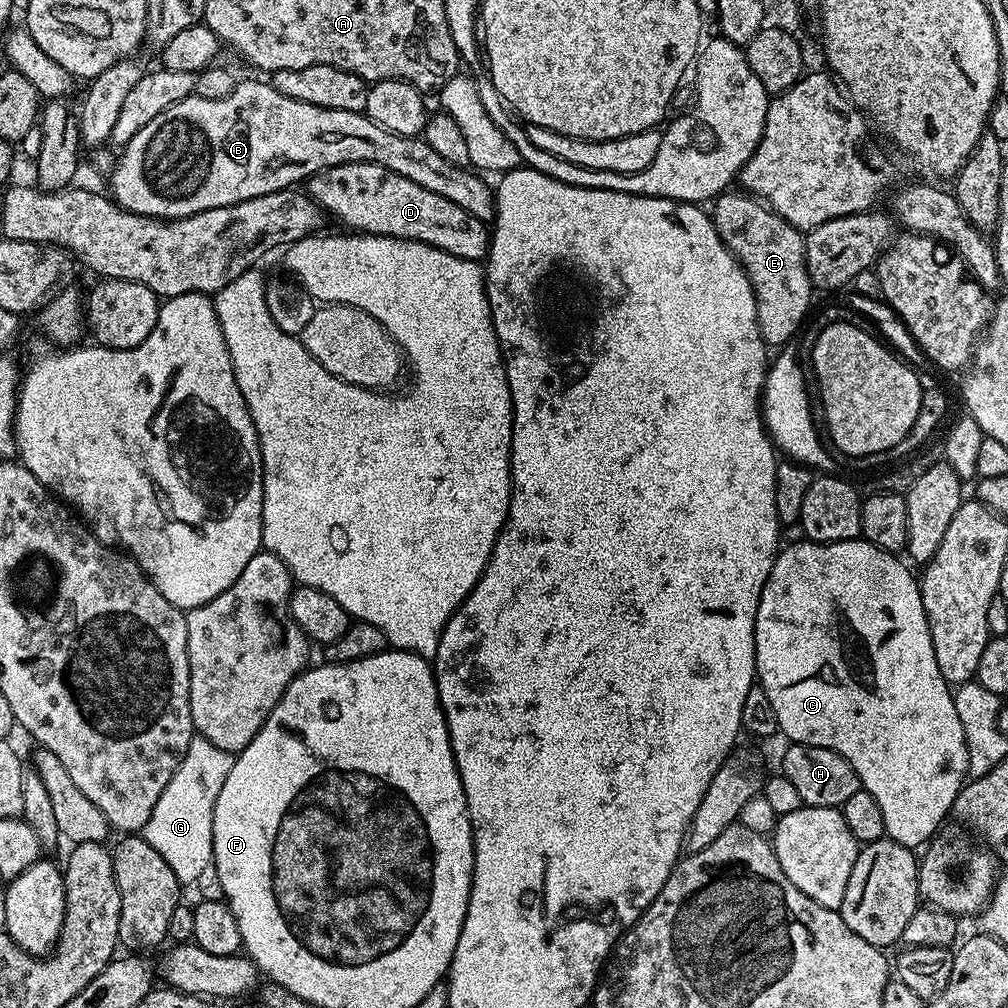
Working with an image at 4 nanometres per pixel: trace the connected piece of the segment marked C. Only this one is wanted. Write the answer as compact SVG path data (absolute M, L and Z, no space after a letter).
M805 538L805 539L803 539L803 540L801 540L801 541L800 541L800 543L799 543L799 544L789 544L789 545L787 545L787 546L784 546L784 547L781 547L781 548L780 548L780 549L779 549L779 551L777 551L777 554L776 554L776 560L775 560L775 561L774 561L774 563L773 563L773 564L772 564L772 569L771 569L771 570L770 570L770 574L769 574L769 575L768 575L768 577L767 577L767 578L766 578L766 582L765 582L765 583L764 583L764 585L763 585L763 586L762 586L762 594L761 594L761 595L760 595L760 601L759 601L759 602L758 602L758 614L757 614L757 615L756 615L756 680L757 680L757 681L758 681L758 687L759 687L759 688L761 688L761 689L762 689L762 690L766 690L766 698L770 698L770 703L772 703L772 704L773 704L773 705L774 705L774 714L778 714L778 726L779 726L779 727L780 727L780 732L781 732L781 733L783 733L783 735L785 735L785 734L786 734L786 735L788 735L788 736L789 736L789 737L788 737L788 738L787 738L787 739L788 739L788 740L789 740L789 741L791 741L791 743L794 743L794 744L809 744L809 745L810 745L810 746L818 746L818 747L819 747L819 748L825 748L825 749L826 749L826 750L834 750L834 754L842 754L842 758L846 758L846 762L850 762L850 766L854 766L854 774L858 774L858 778L859 778L859 779L860 779L860 786L861 786L861 789L863 789L863 791L866 791L866 792L868 792L868 793L869 793L869 794L871 794L871 795L872 795L872 796L873 796L873 798L874 798L874 799L875 799L875 800L876 800L876 801L877 801L877 802L878 802L878 806L879 806L879 808L881 808L881 810L882 810L882 822L883 822L883 823L884 823L884 831L885 831L885 833L886 833L886 836L887 836L887 839L889 839L889 840L893 840L893 841L894 841L894 842L898 842L898 843L899 843L899 844L901 844L901 845L902 845L902 846L906 846L906 847L907 847L907 848L910 848L910 849L913 849L913 850L916 850L916 849L919 849L919 848L920 848L920 847L921 847L921 846L924 846L924 845L927 845L927 844L928 844L928 843L929 843L929 841L931 841L931 839L932 839L932 837L933 837L933 836L935 836L935 835L937 835L937 833L939 833L939 832L940 832L940 831L941 831L941 828L942 828L942 825L940 825L940 823L942 823L942 822L943 822L943 820L944 820L944 819L946 819L946 818L947 818L947 819L949 819L949 816L950 816L950 813L951 813L951 811L952 811L952 803L953 803L953 802L955 802L955 800L956 800L956 795L958 795L958 793L959 793L959 792L960 792L960 789L961 789L961 788L963 788L963 787L964 787L964 785L965 785L965 783L966 783L966 777L967 777L967 776L968 776L968 751L967 751L967 750L966 750L966 734L962 734L962 722L958 722L958 710L957 710L957 709L956 709L956 707L955 707L955 706L954 706L954 692L953 692L953 689L952 689L952 688L951 688L951 687L950 687L950 685L949 685L949 683L948 683L948 681L947 681L947 680L944 680L944 679L943 679L943 678L942 678L942 670L938 670L938 658L934 658L934 642L933 642L933 641L932 641L932 635L931 635L931 634L930 634L930 626L929 626L929 625L928 625L928 619L927 619L927 618L926 618L926 610L925 610L925 609L924 609L924 607L923 607L923 606L922 606L922 594L921 594L921 593L920 593L920 581L919 581L919 579L917 579L917 577L916 577L916 576L915 576L915 575L914 575L914 576L913 576L913 577L912 577L912 572L911 572L911 570L910 570L910 569L908 569L908 568L907 568L907 566L908 566L908 567L909 567L909 565L908 565L908 564L907 564L907 563L905 563L905 561L904 561L904 560L903 560L903 559L901 559L901 560L902 560L902 561L900 561L900 559L901 559L901 557L900 557L900 556L899 556L899 555L896 555L896 554L893 554L893 553L890 553L890 552L887 552L887 551L886 551L886 550L882 550L882 549L881 549L881 548L879 548L879 547L878 547L878 546L874 546L874 545L873 545L873 544L871 544L871 543L870 543L870 542L869 542L869 541L868 541L868 540L866 540L866 539L863 539L863 538L857 538L857 539L853 539L853 540L847 540L847 541L846 541L846 542L834 542L834 543L833 543L833 544L813 544L813 543L812 543L812 541L811 541L811 540L809 540L809 539L807 539L807 538Z

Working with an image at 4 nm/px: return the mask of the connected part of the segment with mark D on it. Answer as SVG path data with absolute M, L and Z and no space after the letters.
M339 164L333 168L325 168L323 172L307 181L306 191L331 219L333 216L338 223L348 227L345 229L353 233L393 236L399 240L417 240L438 250L446 250L446 254L454 254L458 258L477 262L487 257L490 228L485 221L474 218L474 214L462 210L462 206L454 206L450 198L442 198L442 194L434 194L426 190L426 186L418 186L418 182L410 182L410 178L402 178L402 174L394 174L394 170L386 170L386 166Z

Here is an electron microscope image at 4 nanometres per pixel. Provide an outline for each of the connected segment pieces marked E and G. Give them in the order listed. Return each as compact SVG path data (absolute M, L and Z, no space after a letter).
M743 190L720 193L711 205L710 215L720 241L744 267L754 290L760 337L769 349L779 349L801 331L812 304L814 287L804 259L805 233Z
M193 735L180 765L170 782L166 782L166 790L162 790L162 798L158 798L158 806L154 806L142 829L144 840L166 858L166 866L174 870L174 878L178 878L182 886L195 885L204 867L213 864L214 806L218 794L222 794L222 782L226 782L226 774L230 774L233 759L233 753L218 750L218 746L204 736Z

